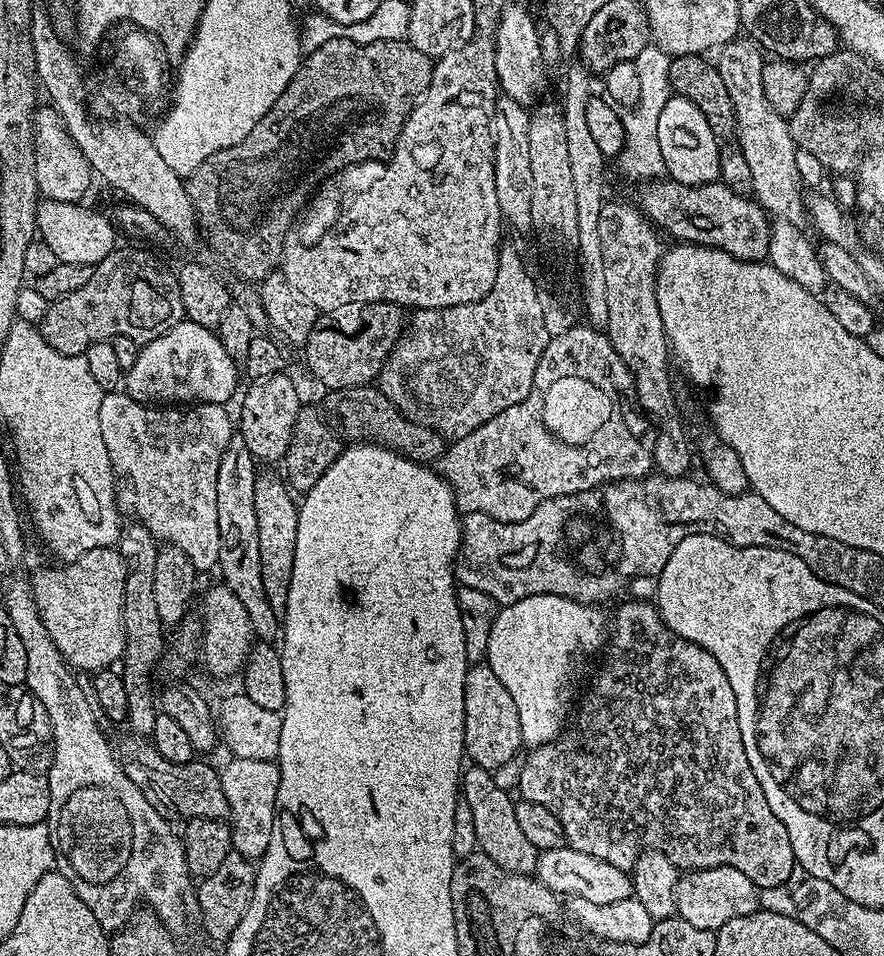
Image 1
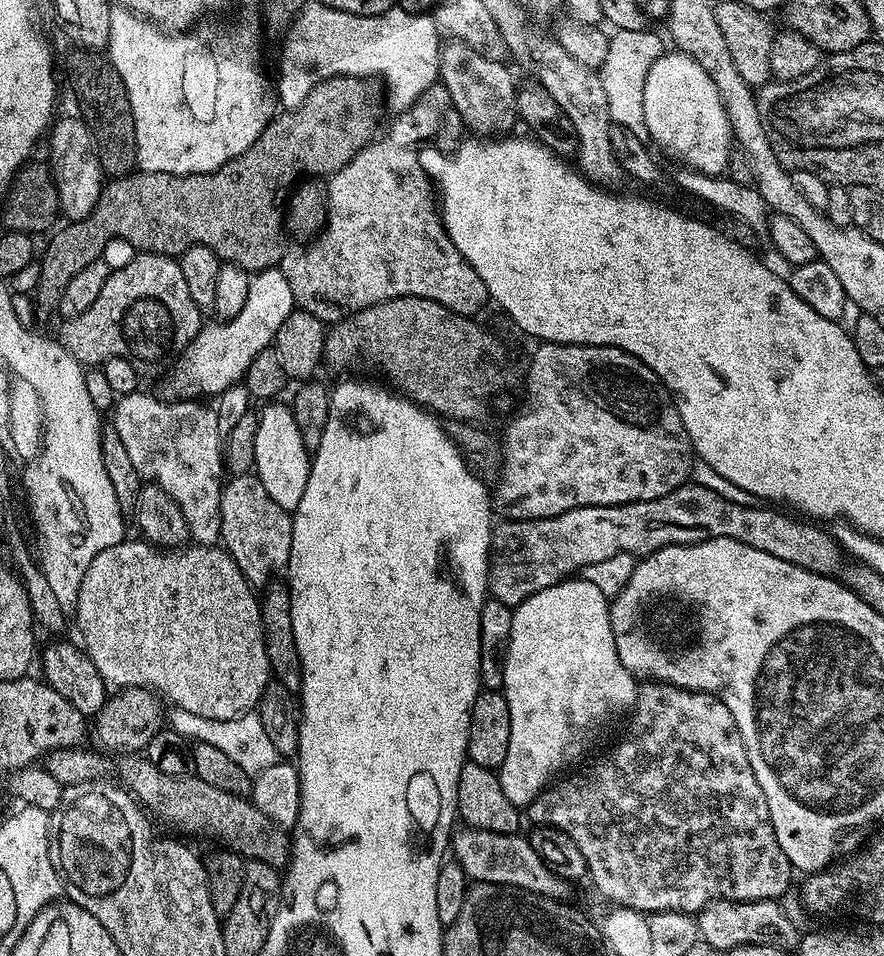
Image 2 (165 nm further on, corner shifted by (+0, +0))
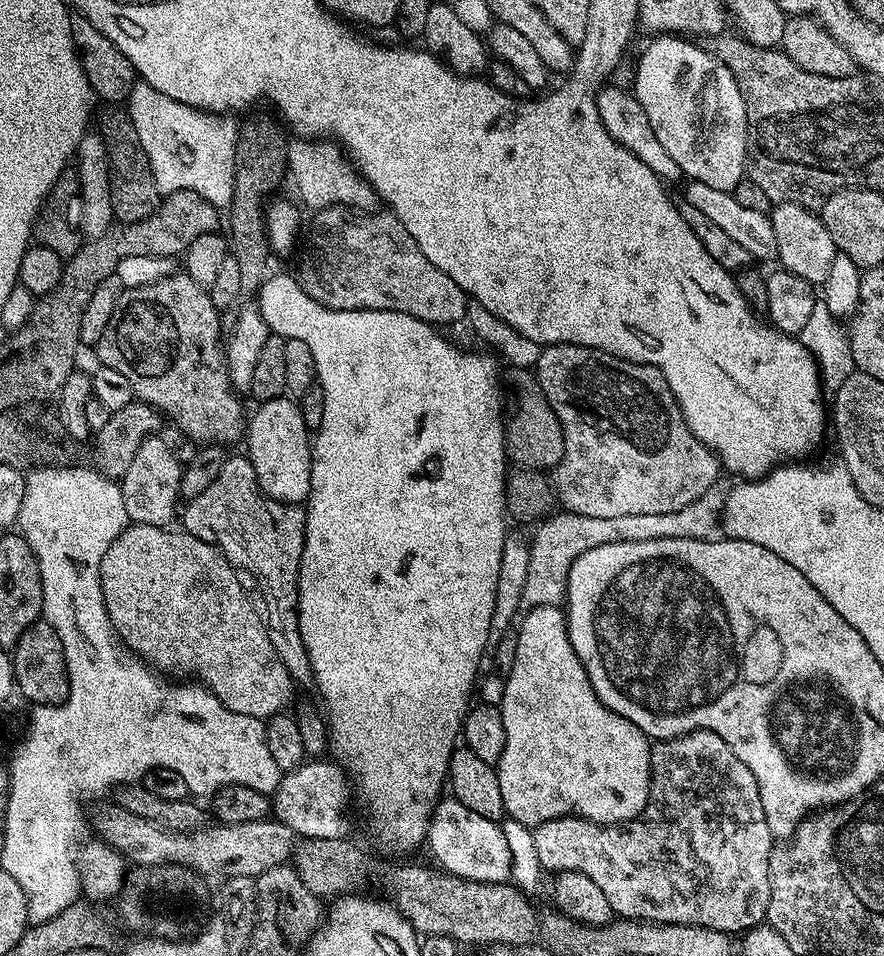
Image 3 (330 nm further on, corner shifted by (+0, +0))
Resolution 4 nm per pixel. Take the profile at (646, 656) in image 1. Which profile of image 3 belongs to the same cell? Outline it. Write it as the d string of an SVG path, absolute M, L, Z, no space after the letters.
M687 732L685 736L675 736L668 740L668 754L672 754L672 762L678 770L678 812L674 812L674 818L670 818L666 826L656 826L656 840L632 840L632 848L624 850L624 854L622 850L618 850L620 854L616 858L616 870L606 870L608 876L602 876L598 872L594 874L598 878L594 881L598 890L606 894L606 902L610 902L613 913L625 920L651 920L654 924L697 924L729 934L743 934L749 928L761 927L765 923L770 906L770 854L774 847L774 837L766 822L762 798L758 794L758 782L754 774L750 774L750 766L746 766L746 762L742 762L742 758L738 758L738 754L730 750L728 743L717 732Z

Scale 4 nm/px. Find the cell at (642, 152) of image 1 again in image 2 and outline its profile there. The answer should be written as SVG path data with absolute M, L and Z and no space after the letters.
M617 29L610 37L607 46L606 58L599 68L599 81L605 91L607 112L612 121L619 127L628 128L641 139L648 136L645 126L645 114L642 111L642 93L645 90L645 80L650 66L662 56L666 45L661 38L649 29L642 31L622 31Z

